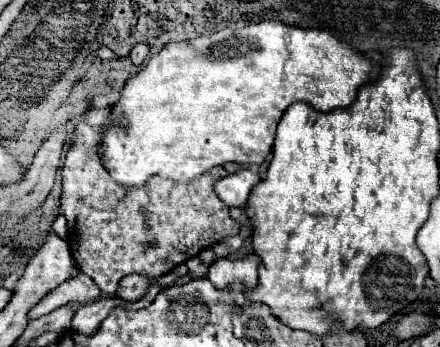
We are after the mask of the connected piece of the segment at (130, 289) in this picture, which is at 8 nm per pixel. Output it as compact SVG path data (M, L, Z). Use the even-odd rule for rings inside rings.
M127 275L119 281L119 287L117 287L117 297L123 299L123 301L129 301L129 303L135 303L143 293L145 289L151 285L151 279L147 277L141 277L141 275Z

